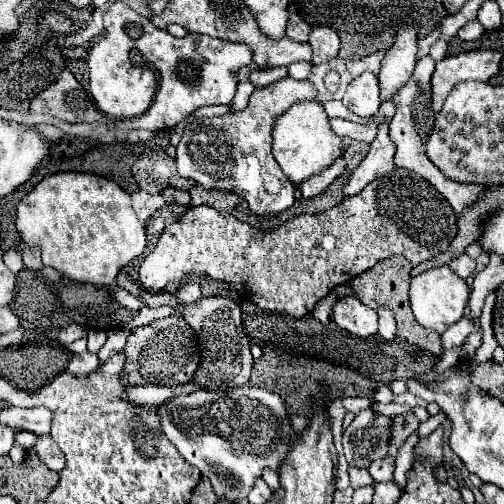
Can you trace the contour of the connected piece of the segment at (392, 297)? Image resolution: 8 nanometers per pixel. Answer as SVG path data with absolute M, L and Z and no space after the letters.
M389 257L383 263L357 275L351 281L351 285L365 305L373 309L381 305L391 307L395 319L399 321L399 313L403 313L403 309L411 309L409 279L411 279L411 265L407 263L407 259Z

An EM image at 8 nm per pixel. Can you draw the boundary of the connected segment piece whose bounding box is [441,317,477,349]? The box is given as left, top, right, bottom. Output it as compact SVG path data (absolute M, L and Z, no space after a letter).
M463 317L461 321L457 321L455 325L451 325L451 327L441 335L441 343L443 343L445 349L455 349L455 347L463 345L463 341L465 341L471 333L475 333L475 331L477 331L475 323L473 323L471 319L467 319L467 317Z

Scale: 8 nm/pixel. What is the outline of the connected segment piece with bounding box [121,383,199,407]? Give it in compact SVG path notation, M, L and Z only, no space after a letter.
M185 383L185 385L175 385L175 387L157 387L157 385L145 385L145 387L127 387L121 395L123 401L133 403L133 405L143 405L143 407L157 407L161 401L167 401L169 397L175 397L179 393L191 393L199 389L197 385Z

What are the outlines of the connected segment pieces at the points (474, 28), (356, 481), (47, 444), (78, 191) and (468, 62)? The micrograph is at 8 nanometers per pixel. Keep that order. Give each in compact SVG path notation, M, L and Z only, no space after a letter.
M469 21L465 27L459 29L459 37L463 41L475 41L481 37L481 33L483 33L483 27L479 25L479 21Z
M349 469L349 477L351 477L351 487L357 489L361 485L375 485L375 479L369 475L367 469Z
M39 437L37 445L35 445L33 449L37 451L39 459L41 459L49 469L60 472L65 467L65 455L63 451L55 445L55 441L53 441L51 437Z
M55 173L41 179L17 205L15 227L29 249L41 251L43 265L97 287L113 285L119 271L139 257L147 243L129 195L115 181L91 173Z
M479 49L461 53L455 57L445 57L437 63L435 73L431 77L431 109L433 113L441 111L441 105L445 97L451 93L451 89L461 81L481 81L487 83L493 75L499 73L501 63L499 51Z

